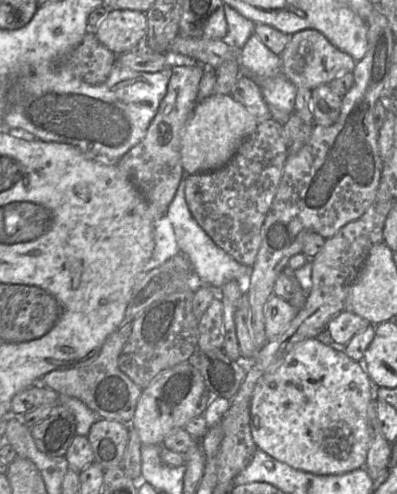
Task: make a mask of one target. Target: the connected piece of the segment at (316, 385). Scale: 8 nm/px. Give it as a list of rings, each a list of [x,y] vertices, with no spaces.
[[[309,338],[298,343],[283,359],[269,372],[265,373],[255,386],[250,401],[251,434],[257,448],[272,458],[290,467],[317,475],[339,475],[358,468],[363,468],[369,451],[369,434],[367,428],[367,407],[374,395],[374,385],[362,362],[355,361],[345,354],[343,348],[333,347],[329,342],[319,338]]]

